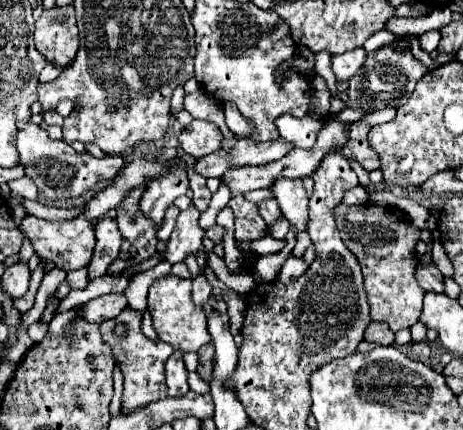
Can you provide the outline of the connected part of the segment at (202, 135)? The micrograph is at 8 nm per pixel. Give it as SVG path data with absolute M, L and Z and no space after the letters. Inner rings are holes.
M193 120L189 128L185 128L179 134L179 142L187 154L199 158L199 156L219 150L223 144L223 134L219 132L215 124L207 120Z

